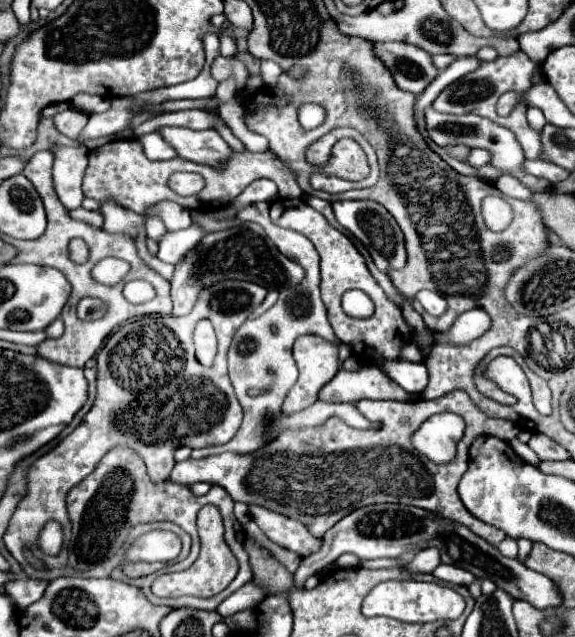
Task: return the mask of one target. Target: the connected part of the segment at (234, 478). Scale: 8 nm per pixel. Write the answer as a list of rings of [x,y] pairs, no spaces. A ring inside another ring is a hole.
[[[453,391],[433,401],[361,399],[357,409],[369,419],[369,429],[353,429],[341,419],[329,419],[319,427],[281,433],[275,441],[251,455],[221,453],[199,461],[187,459],[183,463],[175,463],[169,479],[181,485],[195,485],[201,481],[221,485],[235,501],[243,501],[247,505],[257,503],[305,523],[315,537],[323,537],[341,517],[349,515],[349,511],[373,503],[403,503],[429,509],[439,517],[465,525],[491,545],[497,545],[507,537],[501,529],[475,519],[465,509],[457,493],[457,485],[467,471],[469,445],[481,435],[511,441],[519,433],[515,423],[483,415],[465,391]],[[445,411],[459,413],[465,419],[465,437],[458,442],[457,455],[451,463],[431,465],[411,447],[409,437],[427,417]]]

